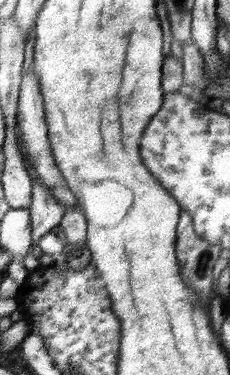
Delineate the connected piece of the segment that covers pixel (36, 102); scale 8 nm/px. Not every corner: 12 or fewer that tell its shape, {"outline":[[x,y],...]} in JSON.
{"outline":[[32,66],[22,77],[18,128],[36,179],[61,205],[77,198],[59,171]]}

